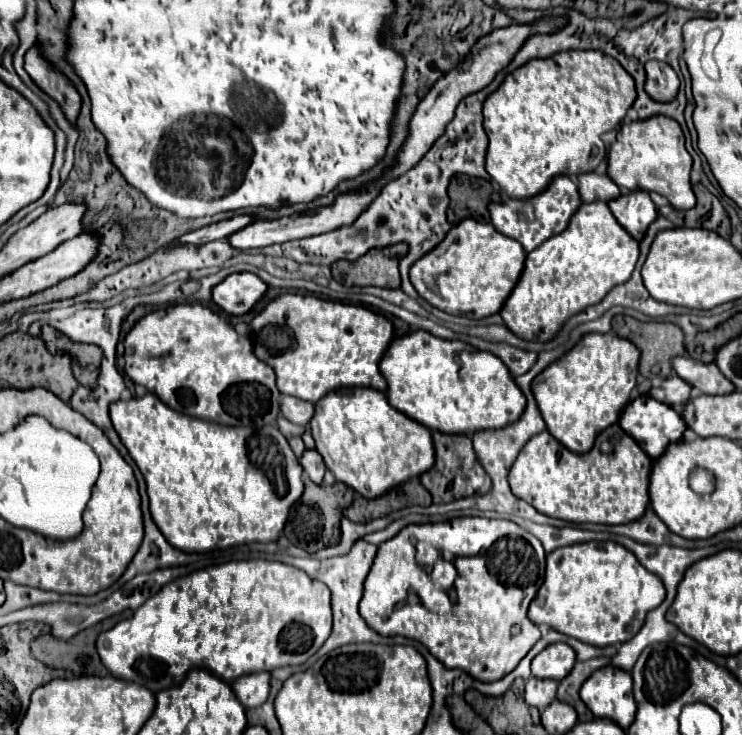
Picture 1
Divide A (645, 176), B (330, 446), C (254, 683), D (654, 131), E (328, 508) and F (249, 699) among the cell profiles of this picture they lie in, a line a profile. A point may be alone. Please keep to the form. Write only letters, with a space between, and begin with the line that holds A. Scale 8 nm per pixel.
A D
B
C F
E

